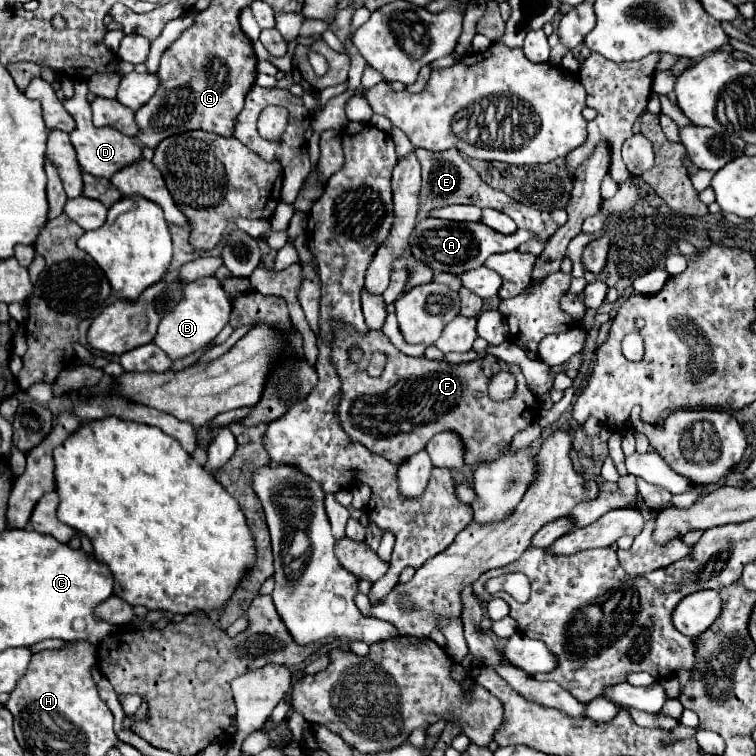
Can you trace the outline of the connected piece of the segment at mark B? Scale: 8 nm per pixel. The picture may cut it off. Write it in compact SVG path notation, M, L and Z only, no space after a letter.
M214 276L196 280L196 282L188 284L186 288L182 288L182 300L174 306L172 312L168 312L160 320L158 334L154 336L154 344L158 348L162 348L172 360L184 358L200 348L206 348L228 324L230 308L232 306L228 302L224 290L220 288L220 282Z

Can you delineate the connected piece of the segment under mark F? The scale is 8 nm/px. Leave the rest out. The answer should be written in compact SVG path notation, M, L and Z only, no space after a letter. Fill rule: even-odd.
M370 330L368 340L340 332L340 336L336 336L336 364L340 364L342 380L342 398L338 406L342 428L352 440L390 462L406 460L420 452L434 434L452 430L462 438L464 462L472 466L496 456L496 452L500 452L504 444L510 444L512 436L532 424L538 414L538 398L528 390L518 364L508 364L518 380L518 392L506 402L490 402L488 398L488 382L496 372L496 362L486 362L484 358L476 362L448 364L444 360L432 362L426 356L412 358L394 348L382 332ZM352 346L364 350L364 356L356 362L348 356ZM372 352L384 352L388 356L386 370L378 378L372 378L366 372Z

